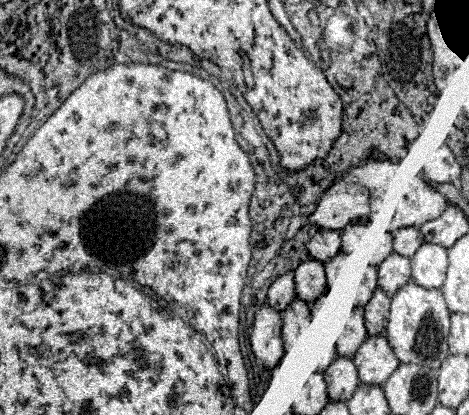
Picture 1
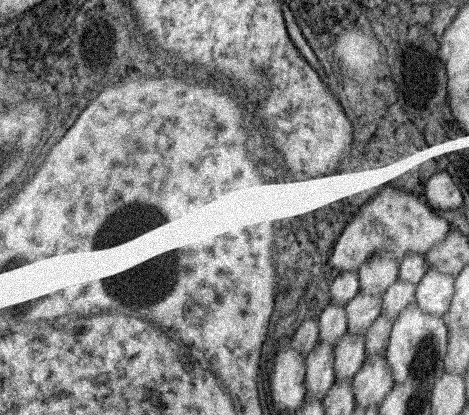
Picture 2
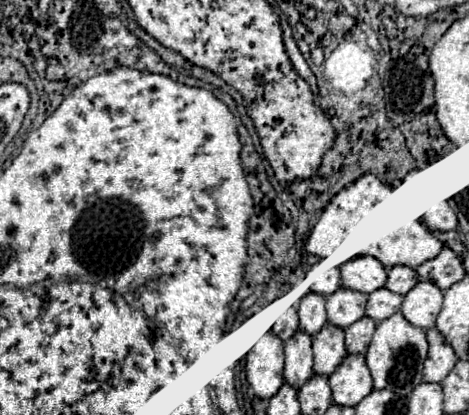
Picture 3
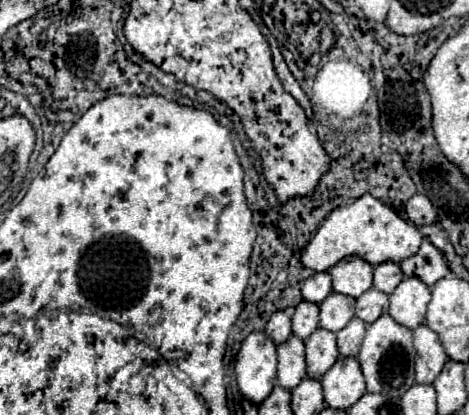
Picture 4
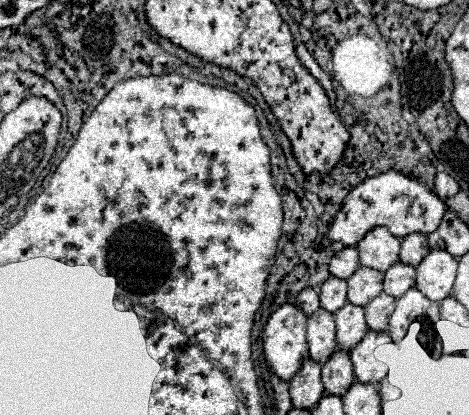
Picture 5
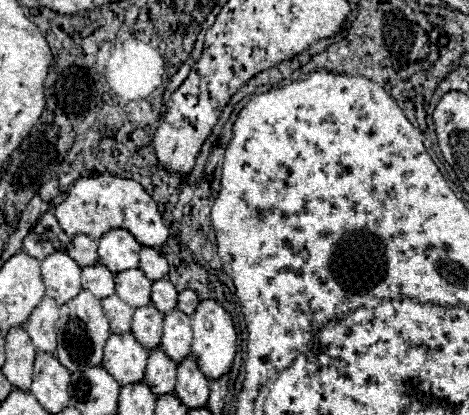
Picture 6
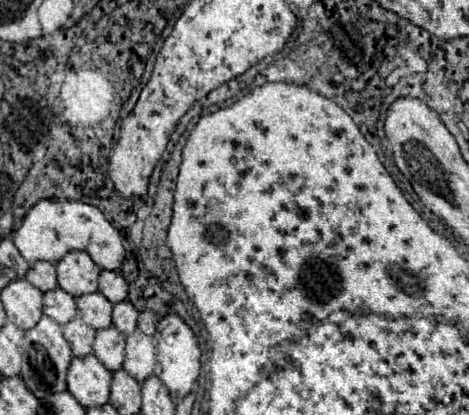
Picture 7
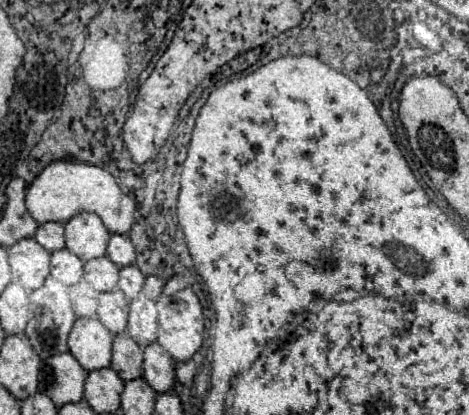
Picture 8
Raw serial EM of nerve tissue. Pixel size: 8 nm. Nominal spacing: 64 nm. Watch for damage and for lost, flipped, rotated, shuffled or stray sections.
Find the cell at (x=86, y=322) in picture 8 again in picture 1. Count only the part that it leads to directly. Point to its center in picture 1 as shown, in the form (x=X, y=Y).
(x=376, y=360)

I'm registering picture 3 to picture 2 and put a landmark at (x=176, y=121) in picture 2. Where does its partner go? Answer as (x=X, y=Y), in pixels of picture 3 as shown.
(x=164, y=127)

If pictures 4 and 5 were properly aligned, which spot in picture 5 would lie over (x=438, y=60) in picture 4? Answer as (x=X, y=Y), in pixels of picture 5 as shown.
(x=457, y=36)

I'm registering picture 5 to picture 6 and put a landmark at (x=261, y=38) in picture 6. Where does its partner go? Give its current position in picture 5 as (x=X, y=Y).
(x=235, y=33)

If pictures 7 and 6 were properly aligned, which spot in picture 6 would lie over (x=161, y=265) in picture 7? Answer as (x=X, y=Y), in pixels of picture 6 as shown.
(x=201, y=241)

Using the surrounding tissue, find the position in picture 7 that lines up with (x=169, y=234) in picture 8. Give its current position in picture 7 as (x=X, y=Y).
(x=159, y=263)

